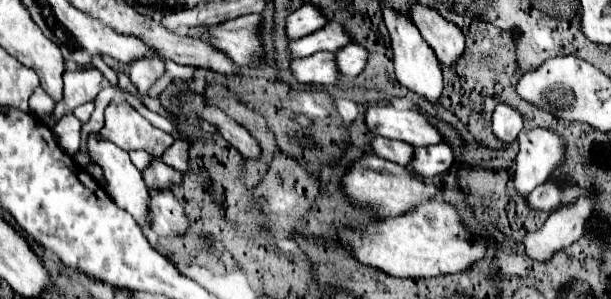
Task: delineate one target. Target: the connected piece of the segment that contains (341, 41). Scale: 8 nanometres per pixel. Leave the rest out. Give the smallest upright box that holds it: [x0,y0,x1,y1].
[291,22,353,58]

